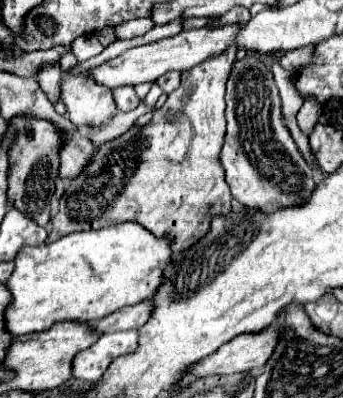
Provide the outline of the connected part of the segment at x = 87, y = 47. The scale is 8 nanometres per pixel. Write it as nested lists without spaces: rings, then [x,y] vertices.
[[[95,35],[81,36],[71,44],[71,51],[79,63],[86,61],[104,50]]]

